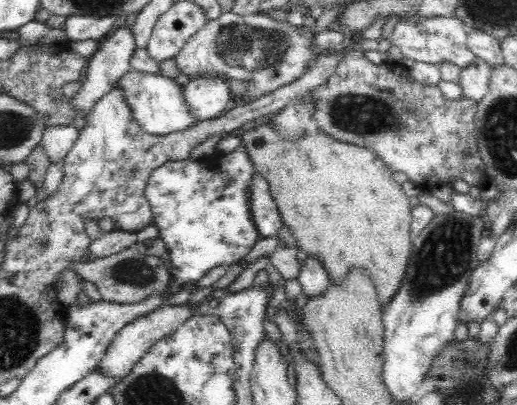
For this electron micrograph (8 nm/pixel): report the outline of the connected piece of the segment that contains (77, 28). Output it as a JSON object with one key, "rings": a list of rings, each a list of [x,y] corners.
{"rings":[[[69,16],[64,21],[63,31],[71,42],[79,40],[98,40],[117,22],[115,16],[94,18],[94,16]]]}

